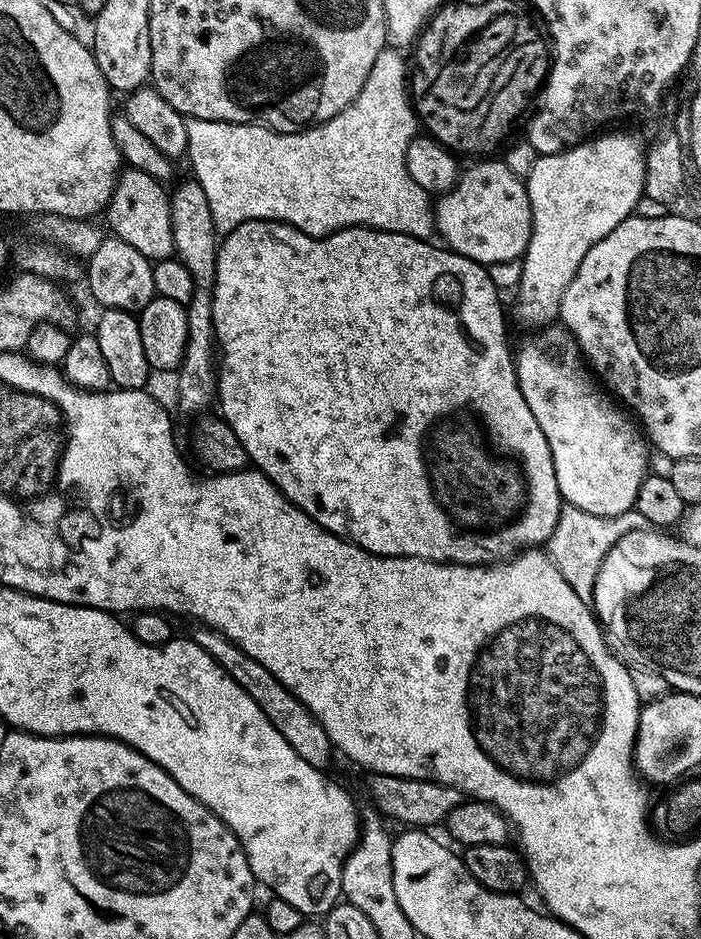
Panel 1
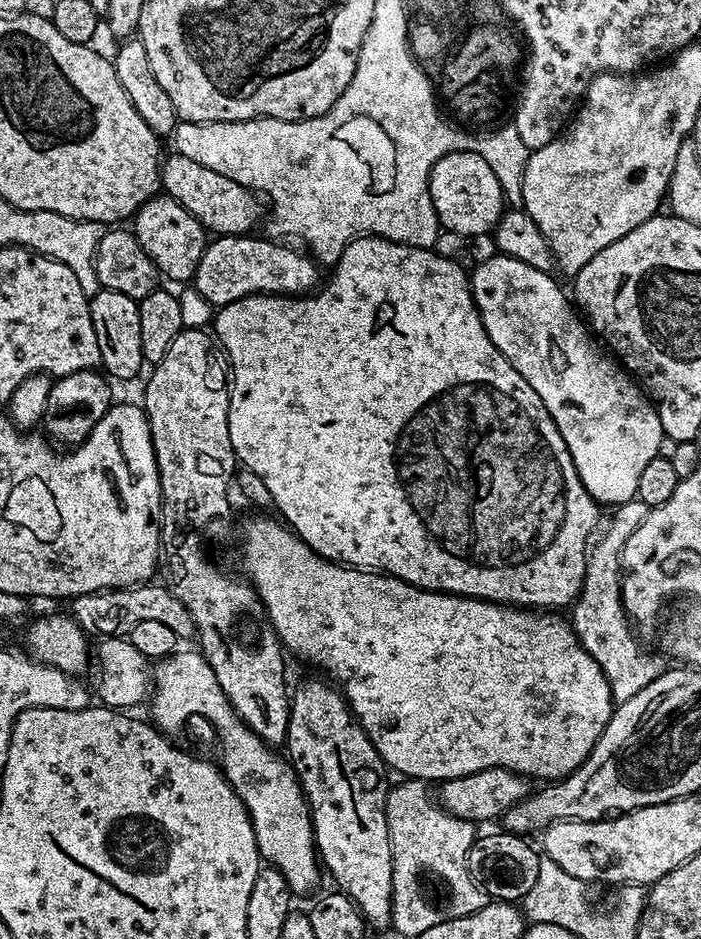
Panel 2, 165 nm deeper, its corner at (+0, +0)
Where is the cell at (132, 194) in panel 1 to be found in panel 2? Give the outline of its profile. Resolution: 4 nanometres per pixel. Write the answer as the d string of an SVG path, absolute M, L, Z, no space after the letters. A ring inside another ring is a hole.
M157 194L140 205L134 217L134 231L142 250L150 254L161 277L184 280L182 282L191 281L206 243L206 230L198 222L198 218L191 216L174 198Z

